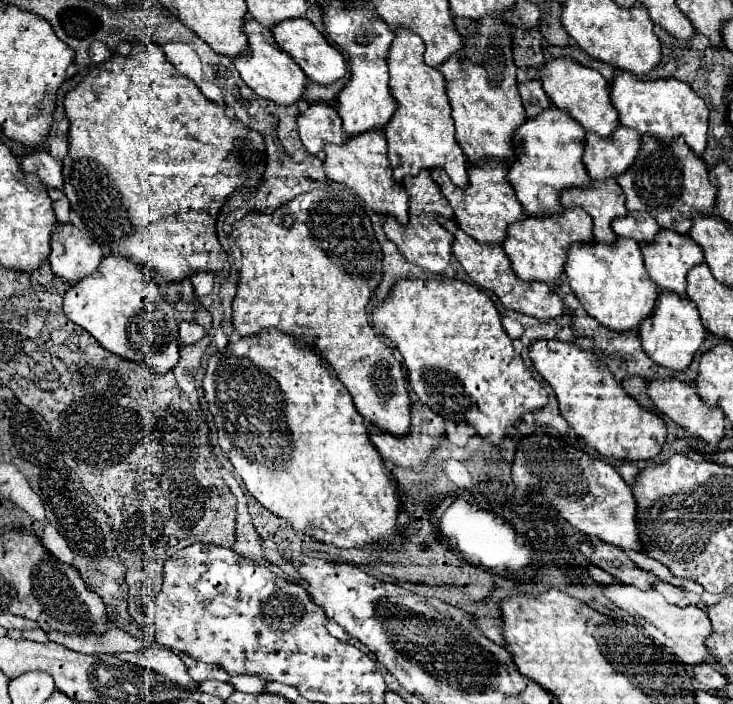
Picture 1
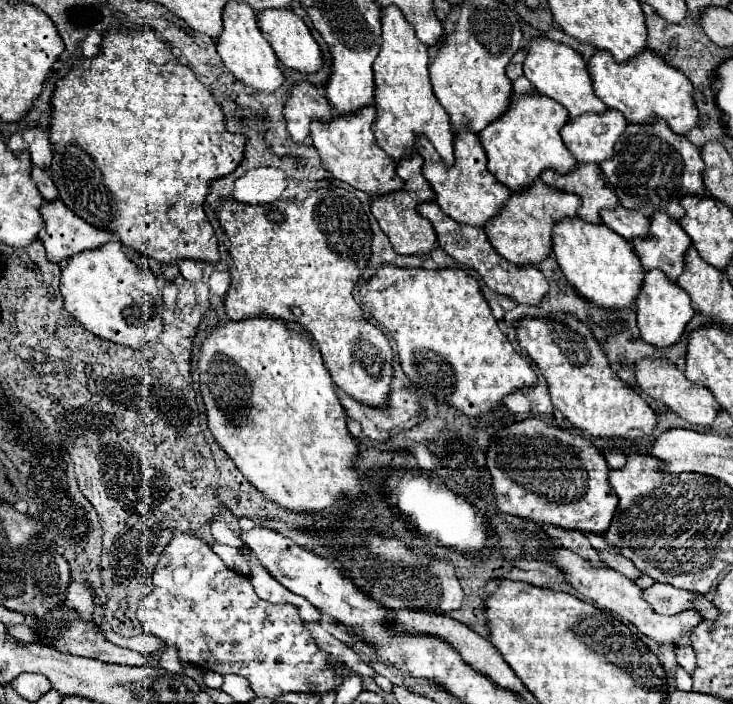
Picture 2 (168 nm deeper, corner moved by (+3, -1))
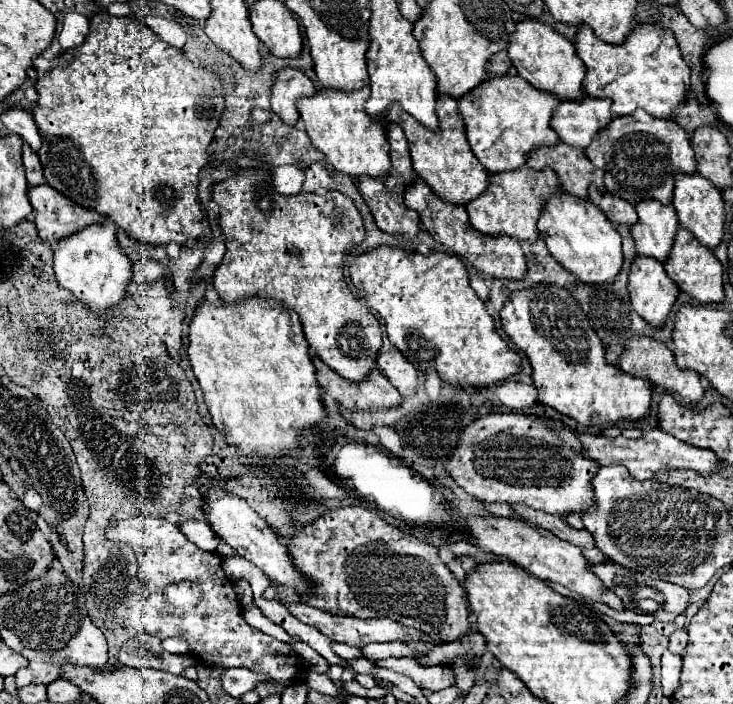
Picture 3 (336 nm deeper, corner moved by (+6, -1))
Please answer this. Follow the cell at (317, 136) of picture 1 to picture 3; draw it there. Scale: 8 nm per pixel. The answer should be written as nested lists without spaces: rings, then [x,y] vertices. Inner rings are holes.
[[[283,68],[277,72],[275,84],[271,88],[271,110],[287,124],[295,126],[299,120],[297,100],[311,98],[315,94],[313,82],[301,72],[293,68]]]

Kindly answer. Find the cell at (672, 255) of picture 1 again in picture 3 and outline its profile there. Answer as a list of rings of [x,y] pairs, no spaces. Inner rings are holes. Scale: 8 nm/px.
[[[643,200],[637,204],[639,220],[631,226],[635,248],[641,256],[651,256],[659,262],[669,258],[675,242],[679,222],[673,206],[663,206],[655,200]]]

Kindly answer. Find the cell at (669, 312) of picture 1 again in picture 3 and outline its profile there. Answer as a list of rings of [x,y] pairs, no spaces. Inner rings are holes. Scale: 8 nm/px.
[[[637,256],[633,260],[631,266],[631,274],[629,274],[629,296],[631,296],[631,304],[635,308],[635,312],[653,328],[663,328],[667,316],[673,310],[673,304],[677,302],[679,296],[679,288],[675,286],[675,282],[667,276],[665,268],[661,262],[655,262],[653,258],[643,258]]]

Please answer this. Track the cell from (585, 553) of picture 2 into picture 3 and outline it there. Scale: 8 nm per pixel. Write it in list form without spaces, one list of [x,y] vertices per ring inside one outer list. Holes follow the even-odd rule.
[[[483,504],[483,506],[485,506],[485,510],[489,510],[495,516],[501,516],[501,518],[519,518],[521,520],[521,516],[515,510],[511,510],[511,506],[503,506],[503,504]]]

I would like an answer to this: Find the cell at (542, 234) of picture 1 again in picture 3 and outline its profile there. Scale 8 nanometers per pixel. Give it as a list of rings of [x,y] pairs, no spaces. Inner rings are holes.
[[[521,166],[519,170],[511,170],[511,174],[489,176],[489,190],[471,202],[471,206],[467,206],[469,222],[475,230],[491,238],[511,236],[515,240],[535,244],[539,238],[537,220],[543,212],[543,206],[555,196],[557,190],[561,190],[561,184],[553,170],[533,170],[529,166]]]

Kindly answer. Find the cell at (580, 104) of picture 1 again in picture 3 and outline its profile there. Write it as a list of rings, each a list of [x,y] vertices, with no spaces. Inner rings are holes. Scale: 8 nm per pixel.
[[[523,20],[517,22],[517,30],[509,42],[507,54],[517,68],[519,76],[525,78],[535,88],[557,96],[559,100],[569,102],[581,102],[585,98],[583,92],[583,78],[585,78],[585,66],[581,58],[575,52],[573,42],[557,34],[551,26],[537,22],[537,20]]]

